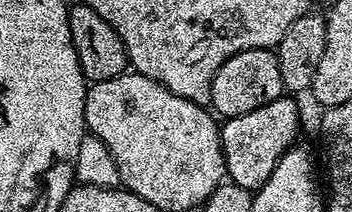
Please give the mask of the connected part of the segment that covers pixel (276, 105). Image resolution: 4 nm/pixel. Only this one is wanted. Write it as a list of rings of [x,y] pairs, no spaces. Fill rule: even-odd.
[[[283,95],[248,115],[236,115],[221,122],[222,154],[226,164],[226,177],[233,184],[251,191],[261,189],[262,185],[276,171],[276,163],[289,149],[295,148],[298,137],[298,105],[293,96]]]

